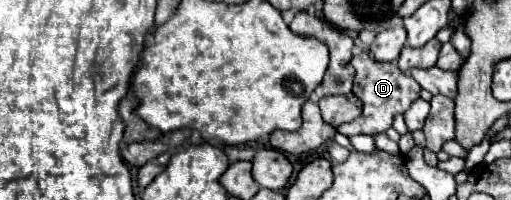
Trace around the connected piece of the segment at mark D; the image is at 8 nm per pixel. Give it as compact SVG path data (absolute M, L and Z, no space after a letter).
M360 52L358 56L352 58L352 66L356 68L354 94L362 100L364 108L356 120L342 124L338 128L338 132L342 132L344 136L356 136L356 134L374 136L378 132L386 132L392 126L394 114L404 114L410 108L410 104L420 98L420 86L412 80L412 76L402 74L396 64L376 62L376 60L372 60L372 56L368 52Z

